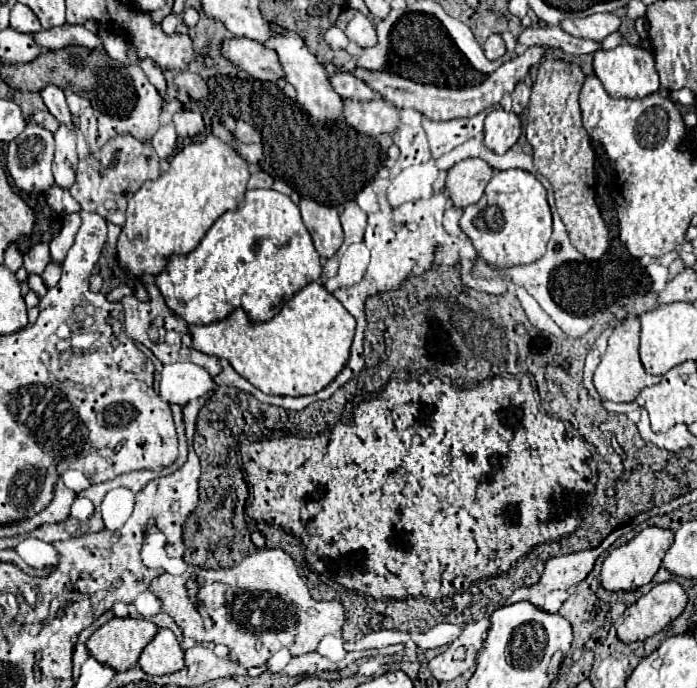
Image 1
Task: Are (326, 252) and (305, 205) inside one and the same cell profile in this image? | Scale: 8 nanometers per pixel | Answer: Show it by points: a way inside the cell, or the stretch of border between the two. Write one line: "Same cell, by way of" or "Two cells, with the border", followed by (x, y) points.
Same cell, by way of (328, 242)

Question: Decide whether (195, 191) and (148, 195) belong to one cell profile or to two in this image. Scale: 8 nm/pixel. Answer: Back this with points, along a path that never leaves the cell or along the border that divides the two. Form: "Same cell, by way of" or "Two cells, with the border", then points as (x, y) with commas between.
Same cell, by way of (172, 200)

